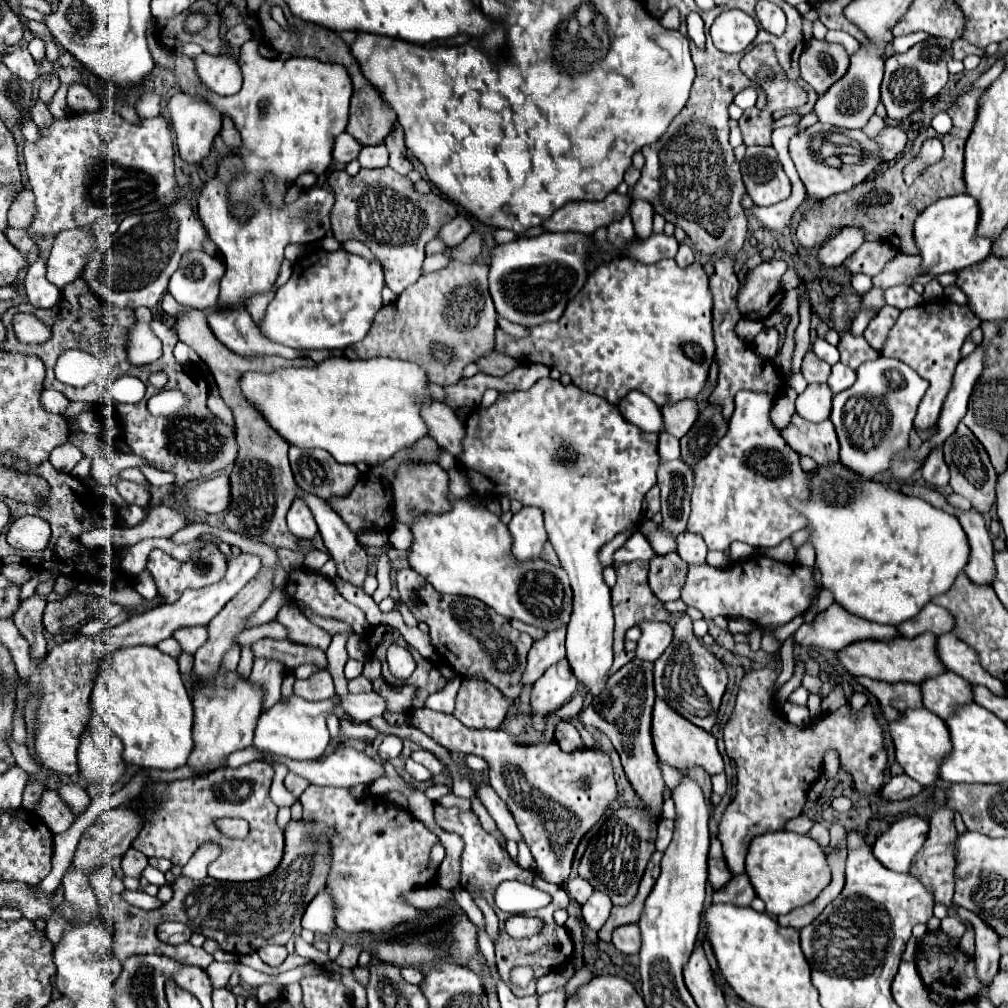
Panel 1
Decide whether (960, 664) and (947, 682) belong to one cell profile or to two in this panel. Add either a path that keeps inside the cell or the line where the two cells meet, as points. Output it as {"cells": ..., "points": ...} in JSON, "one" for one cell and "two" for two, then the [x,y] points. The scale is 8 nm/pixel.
{"cells":"two","points":[[946,670],[955,672],[955,674],[961,676],[962,679],[965,679],[966,683],[971,684],[972,687]]}

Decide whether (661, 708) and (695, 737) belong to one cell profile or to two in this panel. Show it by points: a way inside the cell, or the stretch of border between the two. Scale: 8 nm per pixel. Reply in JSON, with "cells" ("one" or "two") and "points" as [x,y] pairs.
{"cells":"one","points":[[677,726]]}

